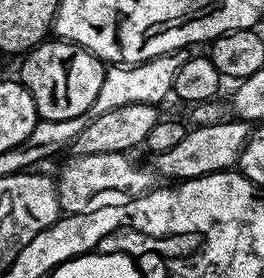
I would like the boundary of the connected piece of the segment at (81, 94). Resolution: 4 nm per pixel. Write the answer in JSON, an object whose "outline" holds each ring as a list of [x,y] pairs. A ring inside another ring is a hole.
{"outline":[[[46,39],[24,54],[19,80],[35,99],[37,116],[43,121],[75,119],[88,113],[99,87],[103,87],[106,62],[78,45],[60,39]]]}

